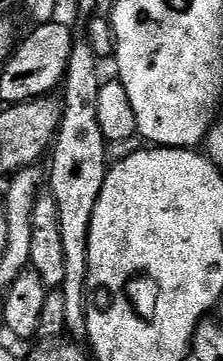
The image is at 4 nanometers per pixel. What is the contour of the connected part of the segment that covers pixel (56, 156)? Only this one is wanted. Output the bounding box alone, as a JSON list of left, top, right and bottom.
[50,23,110,342]

